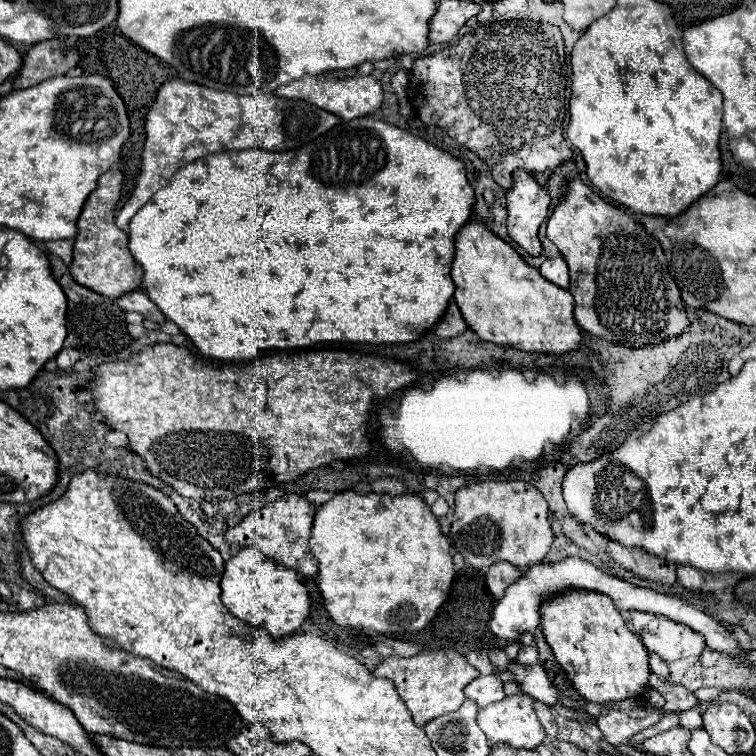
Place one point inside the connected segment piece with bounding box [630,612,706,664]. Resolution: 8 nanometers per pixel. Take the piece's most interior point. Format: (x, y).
(671, 641)

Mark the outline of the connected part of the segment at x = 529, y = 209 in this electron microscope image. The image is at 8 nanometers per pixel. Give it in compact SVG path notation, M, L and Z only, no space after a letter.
M516 170L512 178L514 184L506 192L508 234L528 254L540 256L542 244L538 240L538 228L548 218L550 196L526 170Z

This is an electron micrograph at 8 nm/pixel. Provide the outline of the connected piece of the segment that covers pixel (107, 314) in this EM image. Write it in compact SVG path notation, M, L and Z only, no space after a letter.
M50 254L50 262L52 262L52 274L68 298L68 314L66 314L66 318L68 318L66 320L68 322L68 344L72 348L76 348L78 352L84 352L86 356L100 358L100 362L118 360L116 356L122 354L122 350L128 348L134 340L126 330L124 312L112 300L74 282L74 278L68 272L68 266L64 266L62 260L58 260L56 256Z

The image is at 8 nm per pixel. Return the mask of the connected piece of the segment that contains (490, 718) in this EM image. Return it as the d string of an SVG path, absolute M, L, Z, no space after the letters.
M516 694L516 696L506 696L496 706L482 708L480 710L480 728L486 734L488 742L490 744L504 742L512 748L528 748L528 750L542 744L546 738L546 732L544 732L542 724L538 722L532 704L534 704L534 700L528 694Z

